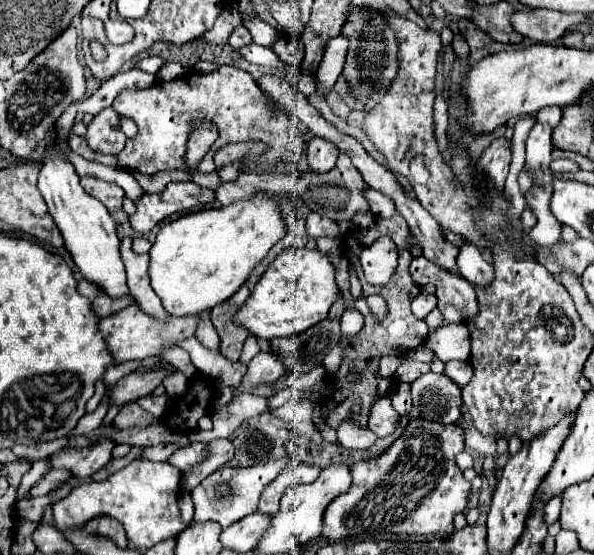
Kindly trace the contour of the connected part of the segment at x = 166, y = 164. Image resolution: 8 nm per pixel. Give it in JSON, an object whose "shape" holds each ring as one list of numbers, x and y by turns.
{"shape":[[220,65,212,73,186,73,174,81,156,81,148,89,122,91,114,99,112,107,118,111,118,115,132,117,138,125,136,137,126,139,124,149,118,153,118,169,138,171,148,177,156,175,158,171,182,167,192,121,200,119,212,119,220,131,220,137,212,143,210,151,198,165,200,173,212,173,214,153,228,143,254,139,268,145,268,153,258,161,242,161,248,171,262,171,264,167,274,165,278,159,298,163,304,147,301,134,294,128,294,123,274,107,270,109,268,97,260,91,252,75,232,65]]}

